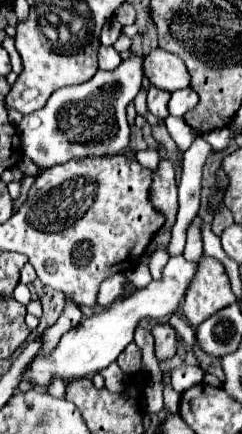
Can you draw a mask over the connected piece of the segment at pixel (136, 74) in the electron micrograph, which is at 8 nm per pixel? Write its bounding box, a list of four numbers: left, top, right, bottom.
[18,55,142,169]

